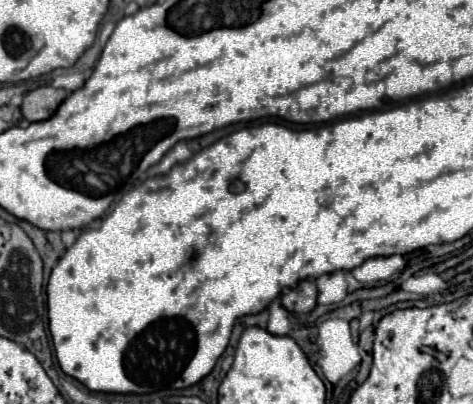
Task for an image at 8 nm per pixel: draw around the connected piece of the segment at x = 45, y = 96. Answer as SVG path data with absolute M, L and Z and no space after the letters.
M40 86L24 96L22 102L22 116L28 122L38 122L50 118L58 104L66 98L66 90L62 88L52 88L52 86Z

